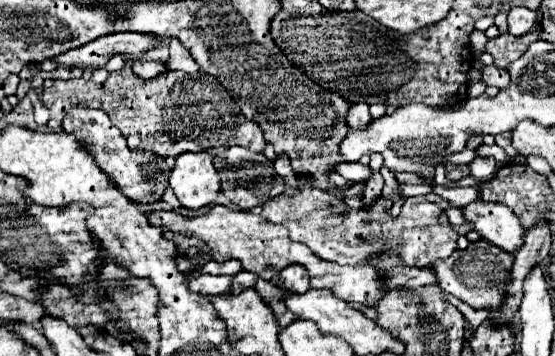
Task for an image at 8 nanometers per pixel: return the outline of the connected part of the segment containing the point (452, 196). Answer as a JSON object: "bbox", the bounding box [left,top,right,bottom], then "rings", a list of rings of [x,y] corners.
{"bbox":[434,186,478,208],"rings":[[[436,186],[434,194],[438,194],[438,196],[446,198],[446,200],[450,202],[450,206],[458,206],[458,208],[462,208],[462,206],[466,206],[468,202],[472,202],[472,200],[476,200],[476,198],[478,198],[478,190],[474,190],[472,194],[464,194],[464,192],[450,190],[450,188],[442,188],[442,186]]]}

